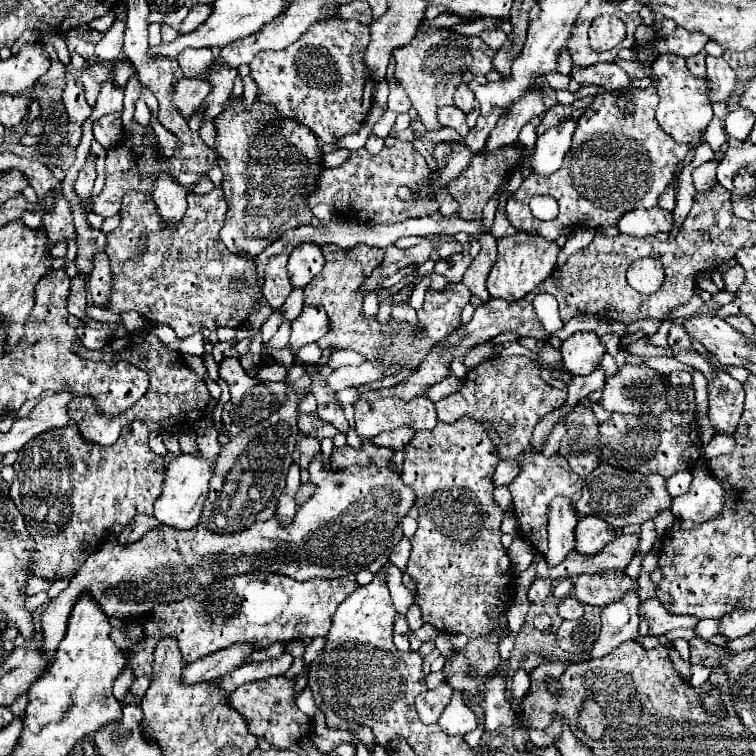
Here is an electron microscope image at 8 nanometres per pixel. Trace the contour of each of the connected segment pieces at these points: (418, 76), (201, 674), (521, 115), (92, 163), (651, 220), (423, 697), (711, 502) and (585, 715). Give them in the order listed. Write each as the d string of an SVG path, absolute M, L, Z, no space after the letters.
M424 21L418 25L414 39L408 45L394 49L394 65L396 65L396 79L406 89L412 107L418 111L418 117L426 125L428 131L440 129L442 125L436 119L436 109L448 105L456 91L456 85L462 83L462 71L468 71L470 55L468 55L468 41L466 35L456 35L452 29L426 29Z
M252 643L230 645L218 653L210 653L194 663L188 663L182 677L186 679L186 683L214 681L214 679L238 669L254 651L256 651L256 647Z
M538 91L526 93L526 97L522 97L522 101L518 101L518 105L514 105L514 109L510 109L510 113L506 113L502 117L502 121L498 121L498 125L490 133L490 139L486 143L484 155L492 155L498 149L514 145L518 141L520 129L534 115L540 115L542 111L544 111L544 103L542 103L540 93Z
M88 155L84 167L78 173L78 181L74 185L76 193L82 197L82 201L88 199L92 187L94 187L94 179L96 179L96 155Z
M652 207L652 209L634 209L624 213L618 223L616 229L622 235L628 235L632 239L642 239L648 235L656 235L660 231L670 231L672 229L672 213L660 209L660 207Z
M442 683L438 689L434 691L426 691L426 693L420 693L418 695L418 701L416 701L416 711L420 715L420 719L430 725L430 723L436 723L440 713L444 711L444 707L450 703L450 685L448 683Z
M694 467L694 481L686 495L680 495L674 499L672 513L680 519L690 519L696 523L712 521L722 515L724 509L724 489L722 485L706 475L700 467Z
M588 699L582 713L580 713L580 727L590 735L590 738L600 740L604 734L604 727L606 727L606 721L604 721L604 715L602 715L602 709L592 701Z

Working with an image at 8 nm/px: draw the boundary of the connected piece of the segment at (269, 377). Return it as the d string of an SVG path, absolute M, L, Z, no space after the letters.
M272 361L270 364L262 367L257 373L257 378L262 381L279 382L286 379L288 370L279 362Z

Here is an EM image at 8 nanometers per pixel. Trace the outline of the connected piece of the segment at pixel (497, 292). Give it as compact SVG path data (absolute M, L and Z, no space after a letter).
M516 233L510 237L502 237L498 241L498 259L492 267L486 287L492 297L500 297L506 301L522 299L526 293L530 293L538 283L542 283L554 269L558 259L560 247L556 241L546 241L540 235L532 233Z

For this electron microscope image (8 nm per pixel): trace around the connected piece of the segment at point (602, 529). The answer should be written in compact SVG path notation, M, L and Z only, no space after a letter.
M580 517L576 525L576 551L580 555L596 555L616 537L616 531L600 517Z

